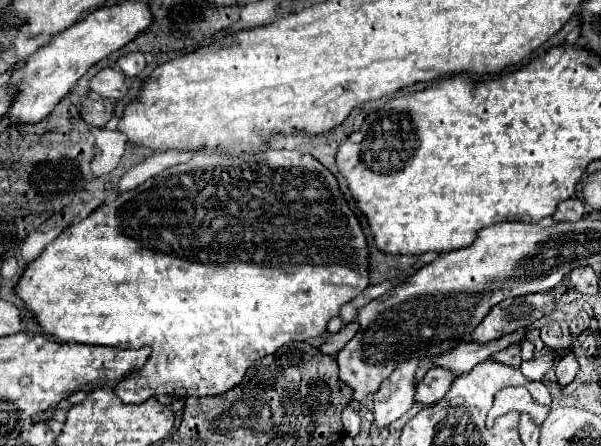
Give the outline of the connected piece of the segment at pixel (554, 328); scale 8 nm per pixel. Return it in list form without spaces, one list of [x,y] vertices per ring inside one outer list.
[[[552,322],[548,326],[544,326],[540,330],[540,338],[544,342],[544,346],[550,350],[550,352],[560,352],[560,350],[572,350],[574,346],[574,336],[568,328],[566,322]]]

